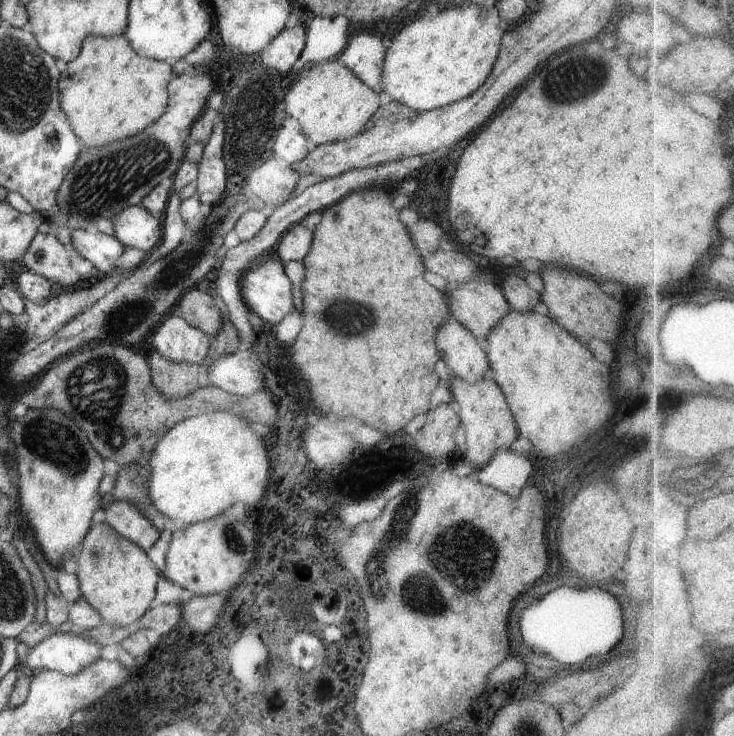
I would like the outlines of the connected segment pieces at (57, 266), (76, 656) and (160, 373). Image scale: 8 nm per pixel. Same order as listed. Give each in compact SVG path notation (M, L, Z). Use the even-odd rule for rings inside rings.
M36 233L28 245L20 262L29 271L50 280L66 284L68 280L76 282L80 276L70 264L70 252L64 248L57 237L51 234Z
M55 632L49 638L39 635L32 639L30 648L28 648L28 656L24 660L24 665L18 661L19 668L38 668L43 666L46 670L60 672L68 676L82 672L86 666L90 666L94 660L98 660L100 656L100 646L96 642L90 642L88 638L84 638L82 634L70 634L70 632Z
M156 350L147 358L156 390L166 400L184 398L204 385L204 370L199 364L189 362L170 362Z

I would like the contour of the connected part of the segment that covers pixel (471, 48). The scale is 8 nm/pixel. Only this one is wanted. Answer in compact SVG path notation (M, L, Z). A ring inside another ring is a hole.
M472 2L469 6L454 6L454 8L440 10L438 14L428 14L428 12L426 12L424 16L416 18L414 22L406 24L404 28L400 28L398 34L390 38L391 46L386 49L386 56L384 57L382 67L382 88L384 88L384 92L392 98L392 101L400 102L400 104L404 104L420 112L428 112L434 110L434 108L442 108L443 106L454 104L463 98L468 98L470 94L474 94L474 92L484 84L484 81L488 78L490 72L492 72L492 67L502 47L500 38L502 38L504 32L506 32L505 26L506 24L503 22L502 16L500 16L500 12L495 5L480 6L476 4L476 2Z

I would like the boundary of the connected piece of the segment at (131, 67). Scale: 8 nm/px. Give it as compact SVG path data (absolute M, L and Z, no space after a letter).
M124 35L108 38L86 36L81 51L74 60L67 62L66 70L60 73L58 81L59 105L66 114L72 132L84 142L84 146L104 146L114 140L124 140L128 136L140 134L144 128L154 124L168 106L168 83L175 77L173 64L141 57L134 52Z

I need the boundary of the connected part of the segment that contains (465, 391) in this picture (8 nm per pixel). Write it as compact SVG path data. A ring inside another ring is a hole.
M490 376L476 384L453 377L450 386L451 394L460 406L459 418L468 447L463 459L472 462L477 468L482 468L494 458L498 450L510 449L512 443L518 438L519 432L514 416L508 408L504 393Z

